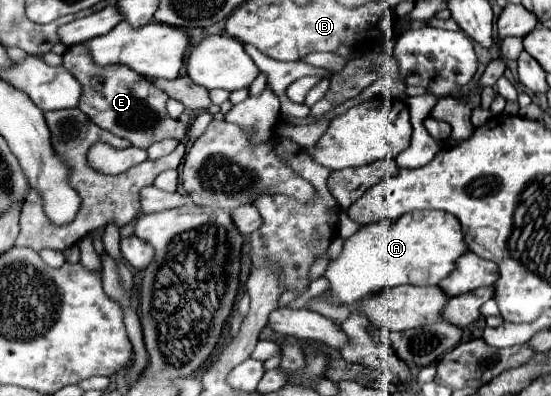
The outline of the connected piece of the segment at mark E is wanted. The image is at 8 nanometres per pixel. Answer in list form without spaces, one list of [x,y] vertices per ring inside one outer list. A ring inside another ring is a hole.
[[[83,43],[73,45],[63,53],[63,67],[85,87],[79,109],[101,129],[129,139],[139,149],[147,149],[149,145],[163,139],[185,139],[187,125],[183,121],[173,121],[167,115],[165,103],[169,97],[133,69],[125,65],[95,65],[89,49]]]

